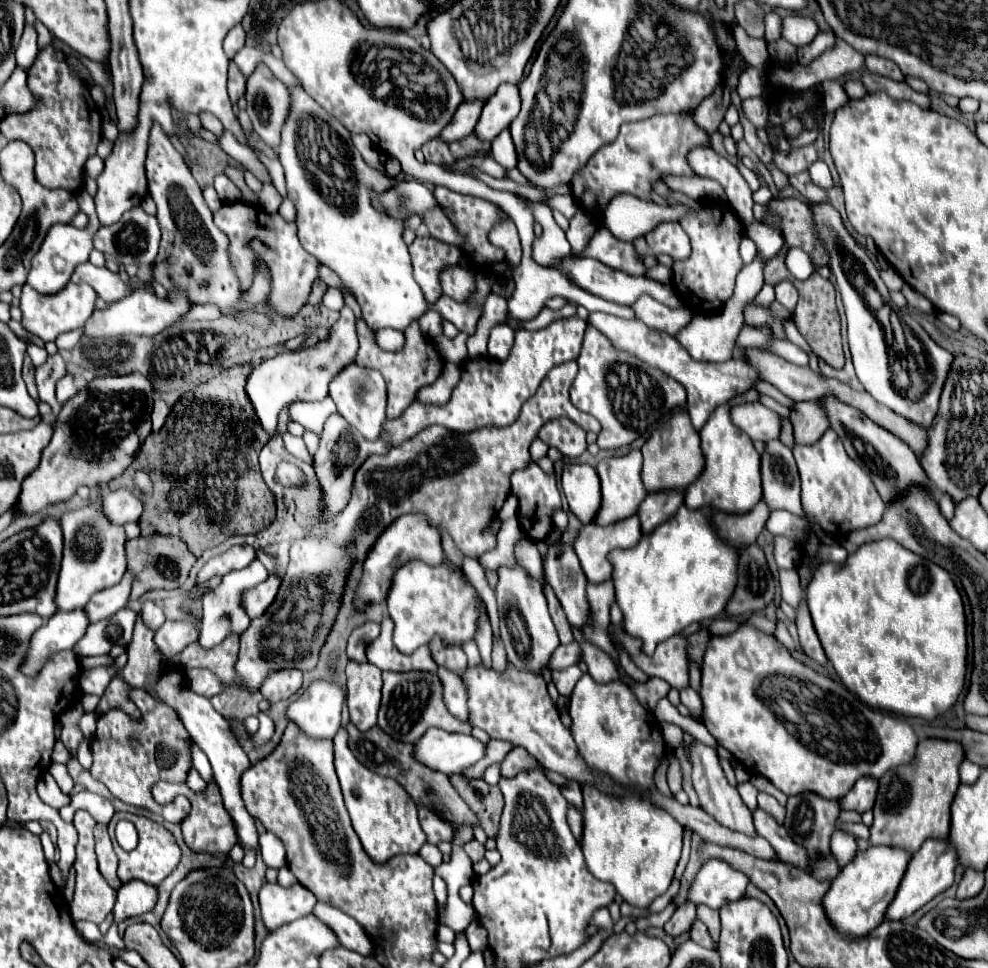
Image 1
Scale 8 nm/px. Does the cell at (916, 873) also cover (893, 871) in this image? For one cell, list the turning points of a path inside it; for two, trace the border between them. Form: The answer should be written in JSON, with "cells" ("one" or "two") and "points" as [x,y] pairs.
{"cells":"two","points":[[886,919],[887,909],[897,894],[899,885],[907,872],[912,854]]}

